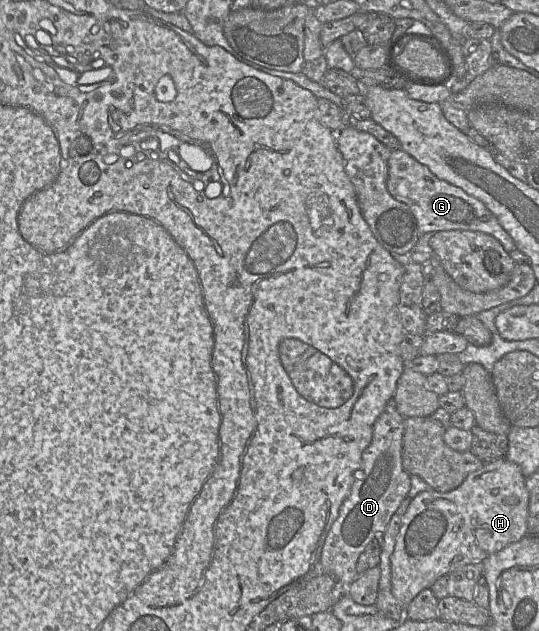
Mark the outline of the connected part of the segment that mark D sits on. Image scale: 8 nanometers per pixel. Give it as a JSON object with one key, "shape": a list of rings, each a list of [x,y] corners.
{"shape":[[[389,401],[373,425],[372,440],[362,454],[362,467],[354,472],[355,480],[348,496],[339,508],[337,519],[332,524],[322,547],[320,563],[323,574],[337,577],[345,586],[349,586],[358,576],[356,564],[361,553],[377,536],[385,532],[391,517],[403,499],[408,496],[411,485],[410,475],[402,465],[404,436],[404,417],[397,411],[393,401]]]}

